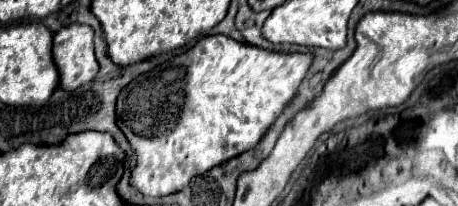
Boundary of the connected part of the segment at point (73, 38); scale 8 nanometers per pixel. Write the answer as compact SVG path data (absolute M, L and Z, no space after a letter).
M64 25L54 35L52 57L60 73L60 87L68 91L92 81L100 71L94 55L94 31L90 25Z

